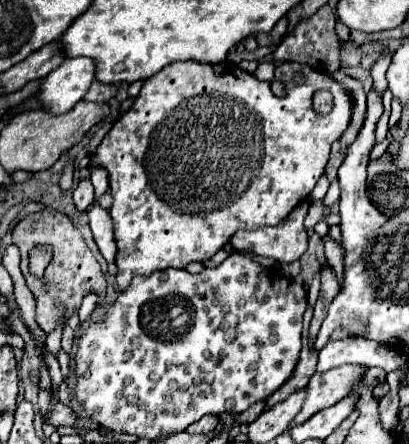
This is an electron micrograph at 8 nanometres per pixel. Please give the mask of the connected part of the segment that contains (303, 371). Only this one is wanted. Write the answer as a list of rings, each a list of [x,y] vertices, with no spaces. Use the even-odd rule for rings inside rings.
[[[308,305],[303,316],[302,349],[298,364],[285,383],[267,399],[265,410],[285,400],[294,390],[307,387],[311,376],[315,372],[318,362],[318,352],[310,348],[308,340],[313,308],[313,306]]]

